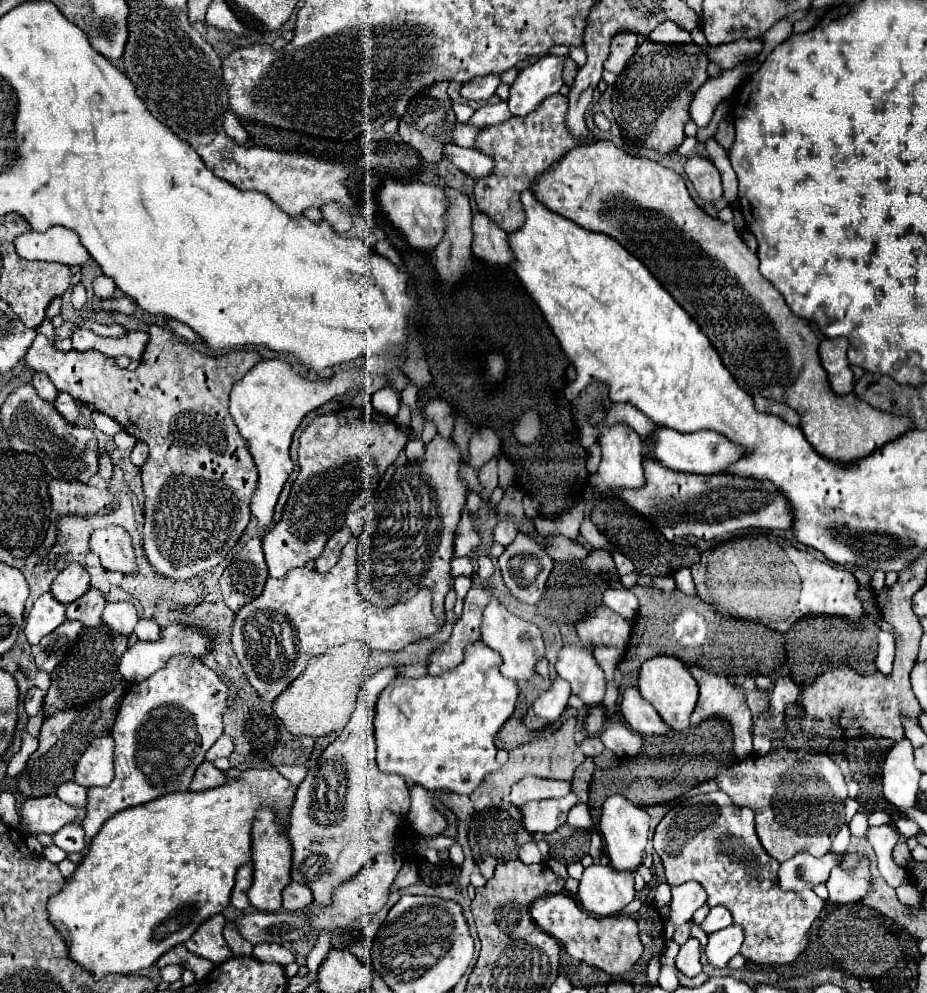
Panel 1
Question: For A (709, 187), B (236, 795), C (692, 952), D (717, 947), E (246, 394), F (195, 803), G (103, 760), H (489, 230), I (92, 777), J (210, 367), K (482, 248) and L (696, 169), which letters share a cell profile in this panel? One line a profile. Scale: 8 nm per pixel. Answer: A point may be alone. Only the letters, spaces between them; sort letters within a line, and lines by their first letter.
A L
B F
C
D
E
G I
H K
J

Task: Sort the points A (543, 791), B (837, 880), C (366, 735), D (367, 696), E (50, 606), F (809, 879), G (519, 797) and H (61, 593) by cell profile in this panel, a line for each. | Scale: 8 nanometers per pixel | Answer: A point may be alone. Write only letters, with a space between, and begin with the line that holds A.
A G
B
C D
E
F
H

